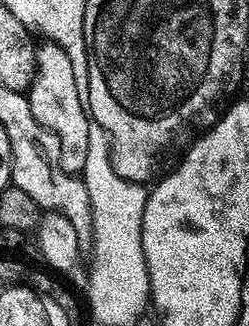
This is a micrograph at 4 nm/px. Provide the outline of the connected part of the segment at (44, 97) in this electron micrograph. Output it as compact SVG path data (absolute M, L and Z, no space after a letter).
M44 40L37 45L36 75L26 91L26 97L30 112L34 112L34 120L38 120L42 128L54 132L54 136L58 138L61 144L58 158L62 168L68 174L83 175L90 145L90 115L82 110L70 59L58 44Z

